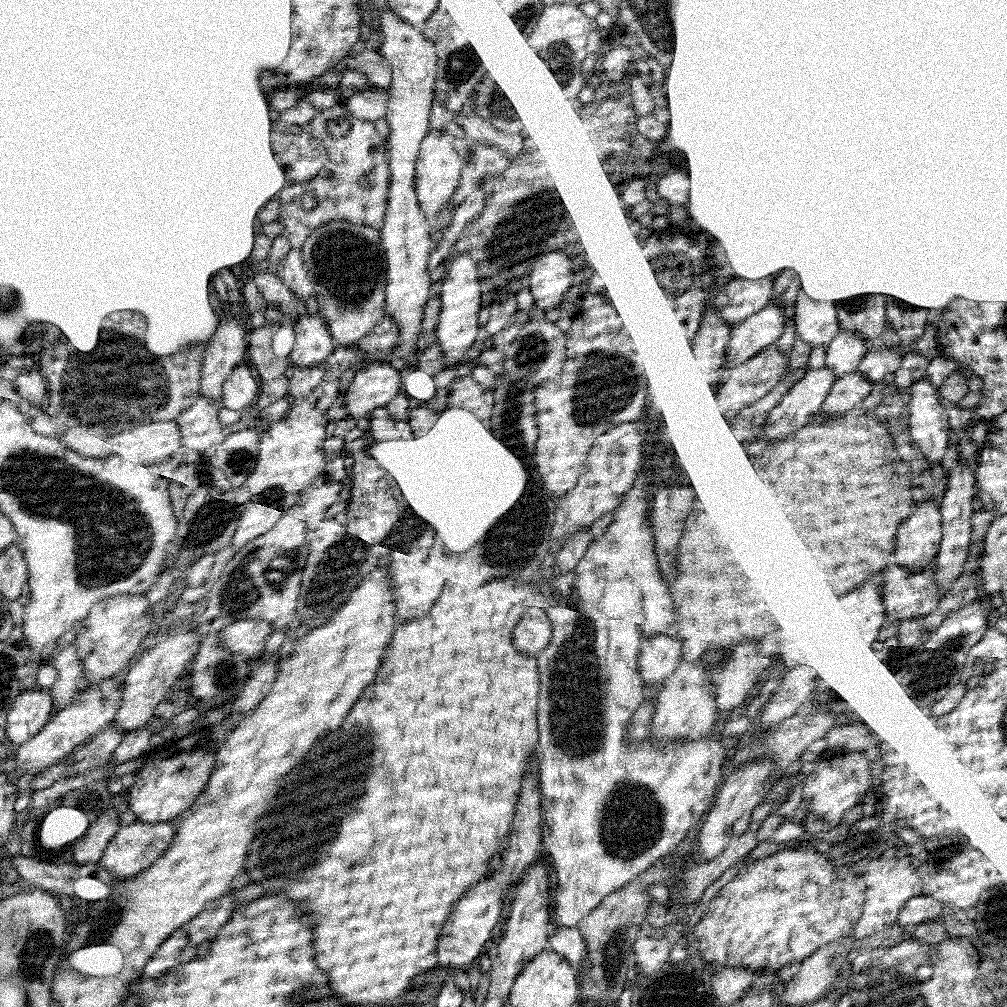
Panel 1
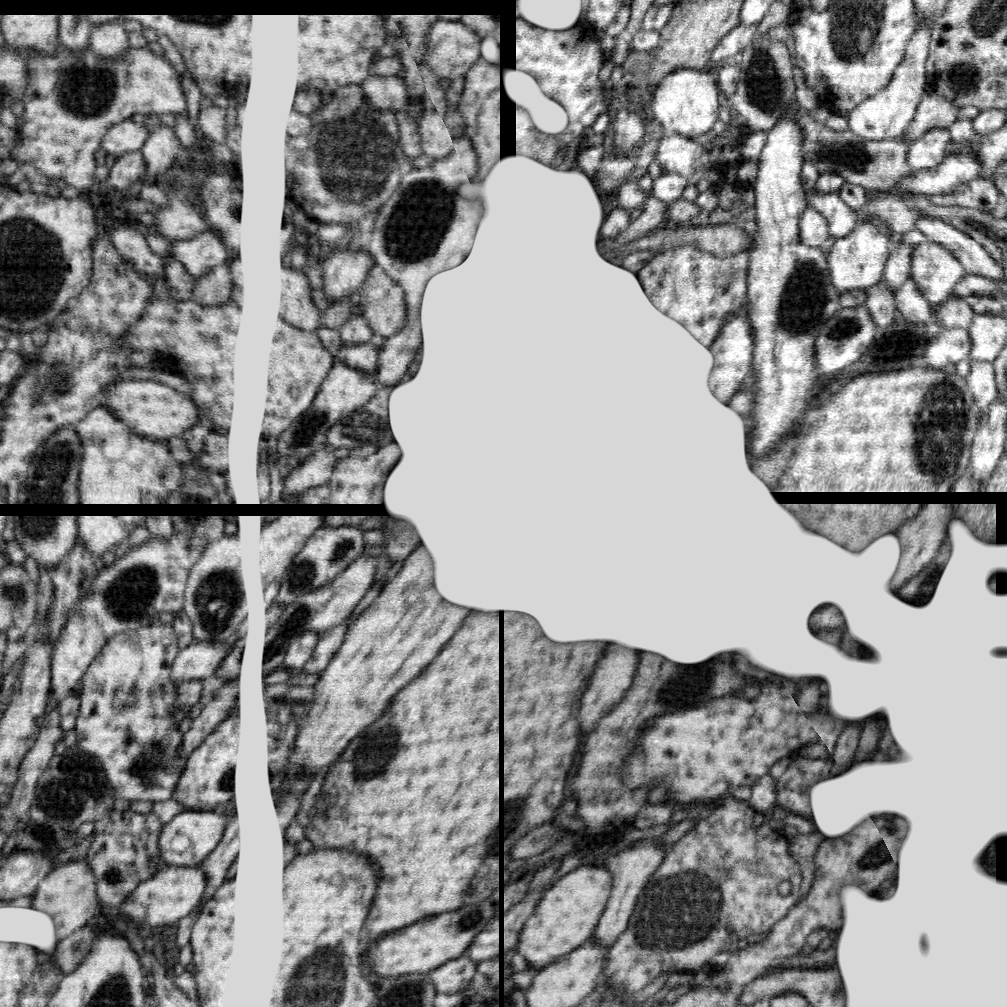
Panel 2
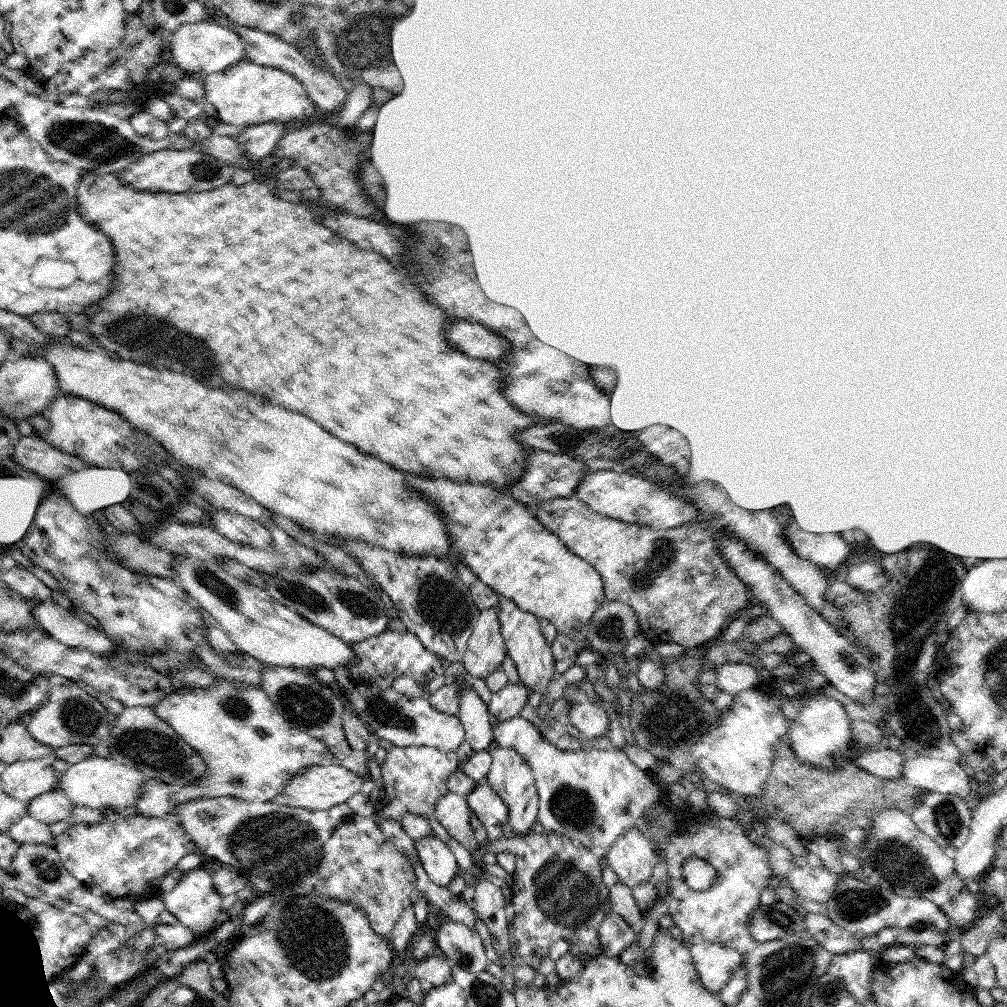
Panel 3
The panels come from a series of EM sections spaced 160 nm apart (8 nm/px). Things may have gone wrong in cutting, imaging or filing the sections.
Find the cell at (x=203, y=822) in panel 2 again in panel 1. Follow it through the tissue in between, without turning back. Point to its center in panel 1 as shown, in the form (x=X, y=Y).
(x=137, y=845)

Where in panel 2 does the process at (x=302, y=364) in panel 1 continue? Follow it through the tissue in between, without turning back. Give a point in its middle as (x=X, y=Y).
(x=342, y=273)

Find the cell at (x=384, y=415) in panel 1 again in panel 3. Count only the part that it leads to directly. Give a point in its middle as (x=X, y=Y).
(x=477, y=731)

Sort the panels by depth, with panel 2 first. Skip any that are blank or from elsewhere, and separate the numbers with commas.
2, 3, 1

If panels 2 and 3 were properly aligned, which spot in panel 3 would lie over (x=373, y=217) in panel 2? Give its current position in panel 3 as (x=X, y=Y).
(x=552, y=840)

